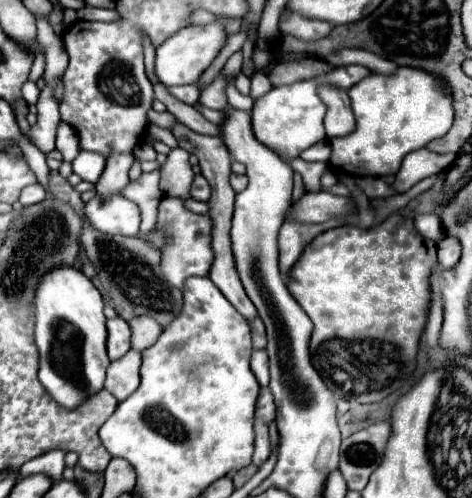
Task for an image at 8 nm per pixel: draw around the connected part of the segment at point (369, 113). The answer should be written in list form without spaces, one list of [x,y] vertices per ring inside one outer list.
[[[397,67],[391,77],[371,73],[349,89],[357,129],[347,137],[331,139],[331,167],[339,171],[359,171],[363,175],[395,175],[403,157],[425,147],[431,139],[443,137],[453,125],[451,89],[443,81],[421,69]]]

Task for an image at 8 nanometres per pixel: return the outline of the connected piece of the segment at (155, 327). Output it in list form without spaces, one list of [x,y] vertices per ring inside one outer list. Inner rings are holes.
[[[147,315],[133,317],[129,321],[129,327],[131,327],[131,347],[137,349],[137,351],[151,347],[159,339],[159,333],[163,331],[163,327]]]

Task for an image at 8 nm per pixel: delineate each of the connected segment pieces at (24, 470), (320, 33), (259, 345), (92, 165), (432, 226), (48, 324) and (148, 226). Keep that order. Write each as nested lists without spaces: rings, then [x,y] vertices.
[[[49,451],[47,455],[43,453],[41,457],[27,461],[27,465],[21,467],[21,477],[33,475],[33,473],[47,473],[49,477],[59,481],[63,469],[65,469],[65,453],[63,451]]]
[[[287,9],[285,15],[279,19],[279,29],[283,35],[293,35],[305,41],[327,37],[331,31],[331,25],[327,21],[313,21],[309,17],[303,17],[291,9]]]
[[[255,317],[251,321],[251,331],[253,331],[253,349],[265,349],[265,343],[267,343],[265,325],[263,325],[263,321],[259,317]]]
[[[81,151],[73,161],[73,173],[77,173],[83,181],[97,183],[105,169],[105,157],[91,151]]]
[[[418,214],[414,218],[414,226],[425,239],[439,242],[445,237],[438,217],[434,214]]]
[[[59,265],[39,279],[33,307],[37,317],[35,343],[41,357],[39,381],[61,407],[75,409],[89,395],[103,389],[105,383],[109,357],[105,349],[103,299],[77,267]]]
[[[159,171],[141,173],[141,177],[137,181],[127,183],[127,187],[123,189],[121,195],[139,205],[139,211],[141,211],[141,231],[139,231],[139,235],[145,237],[155,227],[159,201],[163,199],[163,193],[159,191]]]

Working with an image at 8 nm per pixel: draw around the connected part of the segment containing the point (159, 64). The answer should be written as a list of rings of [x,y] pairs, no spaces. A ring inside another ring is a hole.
[[[221,23],[185,27],[181,31],[177,31],[173,37],[169,37],[161,47],[157,47],[157,57],[155,57],[157,77],[167,87],[197,83],[199,75],[213,63],[213,59],[219,55],[219,51],[225,47],[225,43],[227,43],[227,33]]]

